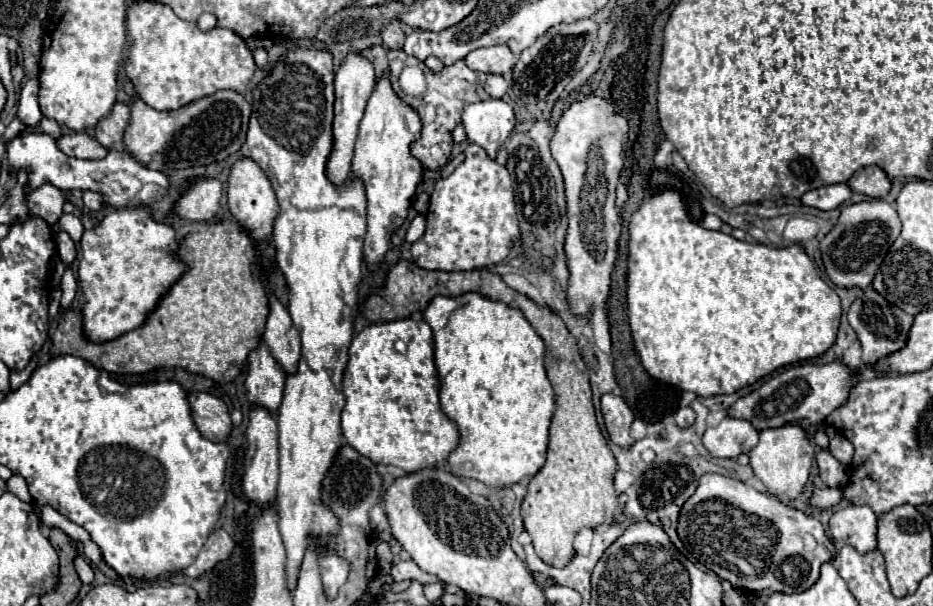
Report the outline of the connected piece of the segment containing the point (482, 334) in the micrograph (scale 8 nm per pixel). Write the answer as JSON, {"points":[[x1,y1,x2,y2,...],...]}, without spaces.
{"points":[[466,292,466,294,456,296,456,298,434,296,422,314,434,332,434,360,436,360,436,368,438,368,440,384,442,384,440,386,440,404,442,404,442,410,450,416,450,420,454,420,458,424,458,430,460,430,460,446,448,458,448,466,450,466,452,474,464,476,464,478,474,478,474,480,480,480,486,486,494,486,494,488,512,486,512,484,520,482,524,476,534,476,544,466,546,446,548,446,548,426,550,426,550,420,552,420,554,410,556,410,554,390,552,390,552,384,550,384,546,370,544,370,544,354,546,354,544,340,536,334,536,330,524,318,522,310,510,308,502,300,490,300,478,292]]}

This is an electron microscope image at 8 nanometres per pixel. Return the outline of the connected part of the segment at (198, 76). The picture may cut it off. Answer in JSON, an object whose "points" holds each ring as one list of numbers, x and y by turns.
{"points":[[134,2,126,24,132,38,126,74,138,96,156,110,178,110,218,90,244,92,256,70,252,52,238,34,218,26,200,30,194,22,178,18,166,4]]}

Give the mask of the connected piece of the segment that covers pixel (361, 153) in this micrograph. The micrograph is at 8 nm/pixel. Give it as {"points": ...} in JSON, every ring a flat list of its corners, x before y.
{"points":[[384,74,368,100,352,158,352,176,362,180,368,198,368,234,364,240,364,260,372,272,384,260,392,234,406,220,416,186,422,180,422,164,410,154,410,142,418,140,420,128,422,126,416,110,406,106,394,94,388,74]]}

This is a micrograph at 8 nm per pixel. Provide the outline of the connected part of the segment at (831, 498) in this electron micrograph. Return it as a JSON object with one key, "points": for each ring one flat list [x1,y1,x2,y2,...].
{"points":[[814,488,810,496,810,504,818,510,826,510,836,506,842,500,842,494,838,488]]}

